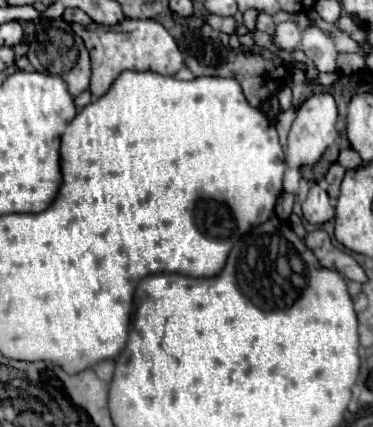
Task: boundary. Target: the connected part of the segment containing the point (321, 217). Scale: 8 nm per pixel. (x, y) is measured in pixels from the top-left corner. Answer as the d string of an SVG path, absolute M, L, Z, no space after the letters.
M312 185L312 189L308 191L308 197L302 205L302 213L314 225L322 225L334 217L334 207L330 205L328 193L320 185Z

